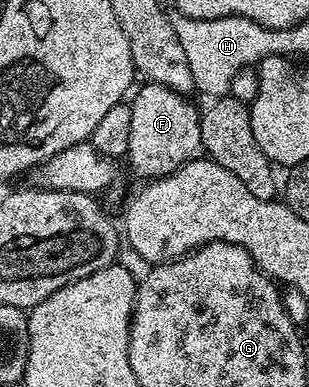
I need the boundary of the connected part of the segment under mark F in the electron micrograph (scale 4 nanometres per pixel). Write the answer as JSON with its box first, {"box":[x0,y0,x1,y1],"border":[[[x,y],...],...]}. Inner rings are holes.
{"box":[126,82,203,181],"border":[[[152,82],[144,85],[130,101],[130,144],[126,159],[138,176],[149,181],[172,174],[186,162],[197,160],[203,145],[199,108],[196,109],[183,94],[164,85]]]}

